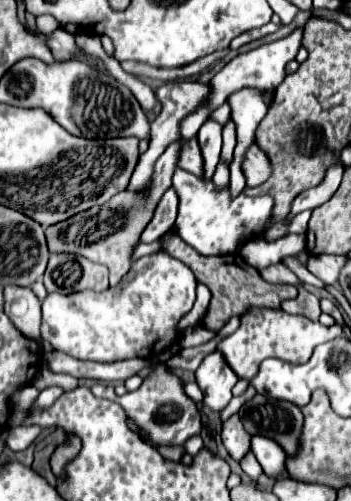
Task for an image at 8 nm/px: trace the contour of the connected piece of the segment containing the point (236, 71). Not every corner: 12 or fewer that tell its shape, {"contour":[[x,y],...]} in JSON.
{"contour":[[304,28],[238,54],[212,78],[200,110],[182,120],[194,138],[228,94],[272,90],[302,46]]}

